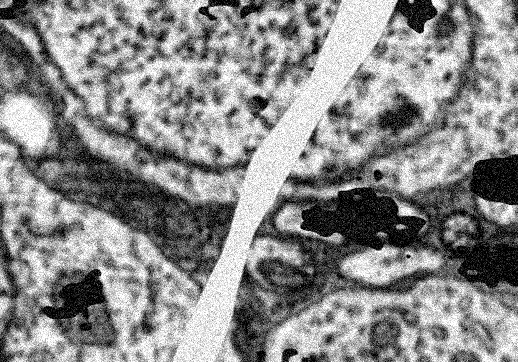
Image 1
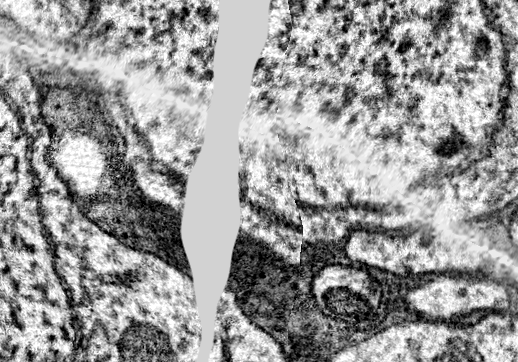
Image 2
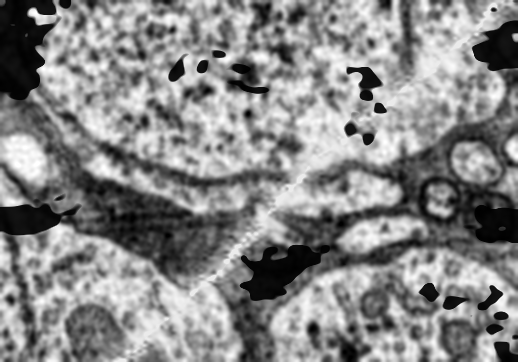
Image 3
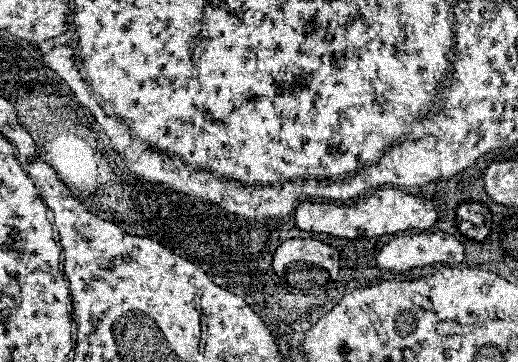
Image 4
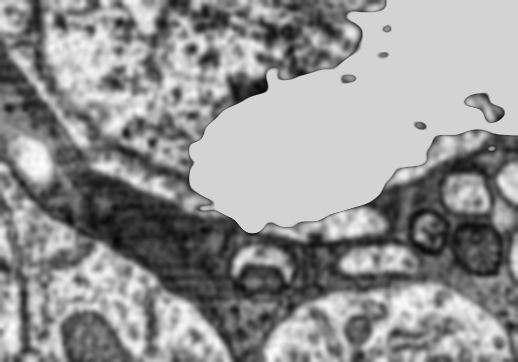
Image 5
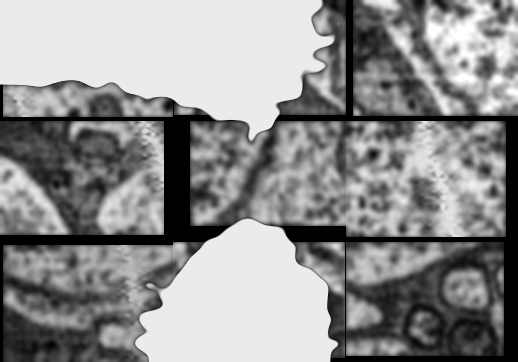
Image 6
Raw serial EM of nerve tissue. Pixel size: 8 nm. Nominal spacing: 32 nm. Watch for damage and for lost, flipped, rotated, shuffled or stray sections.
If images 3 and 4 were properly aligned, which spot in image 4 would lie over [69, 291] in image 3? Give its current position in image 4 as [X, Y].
[115, 294]

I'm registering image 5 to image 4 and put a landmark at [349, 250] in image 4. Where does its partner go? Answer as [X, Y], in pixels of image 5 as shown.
[303, 257]

